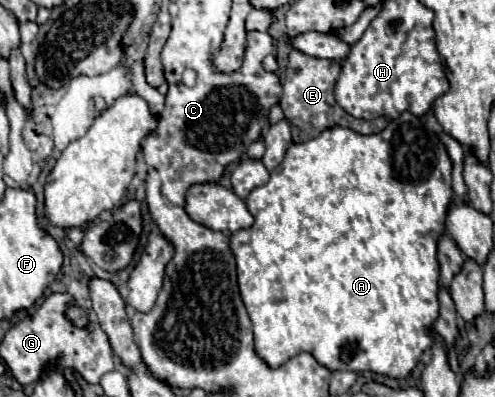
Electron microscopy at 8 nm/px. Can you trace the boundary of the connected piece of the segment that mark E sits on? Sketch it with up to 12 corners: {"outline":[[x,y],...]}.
{"outline":[[291,49],[279,103],[295,143],[387,127],[337,105],[341,61]]}

